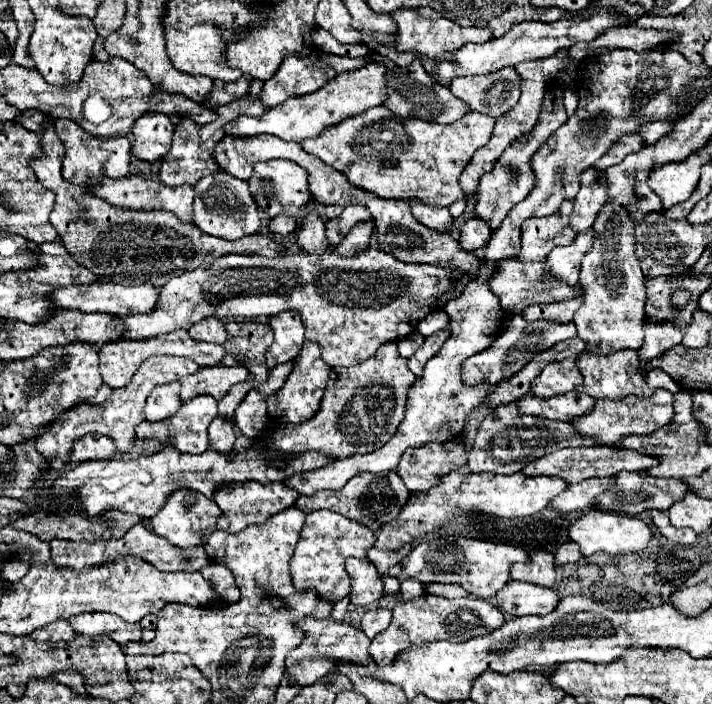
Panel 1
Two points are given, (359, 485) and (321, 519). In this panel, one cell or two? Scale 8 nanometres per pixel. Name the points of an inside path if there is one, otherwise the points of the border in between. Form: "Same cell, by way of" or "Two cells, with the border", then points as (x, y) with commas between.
Two cells, with the border (306, 515), (316, 510), (332, 510), (332, 512), (350, 517), (352, 520), (356, 520), (356, 522), (361, 522), (364, 526), (374, 531)

